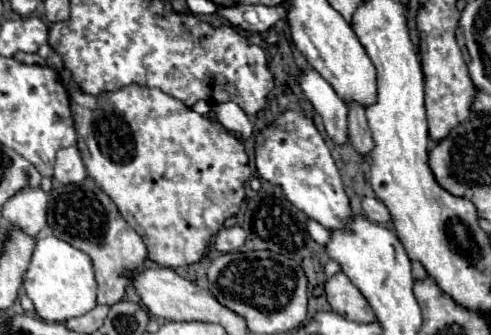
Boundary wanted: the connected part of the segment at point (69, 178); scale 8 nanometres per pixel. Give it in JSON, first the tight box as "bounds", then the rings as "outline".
{"bounds":[52,146,86,184],"outline":[[[76,146],[58,150],[56,154],[56,166],[52,178],[62,182],[62,184],[72,184],[72,182],[82,182],[86,178],[86,166],[80,158],[80,152]]]}

